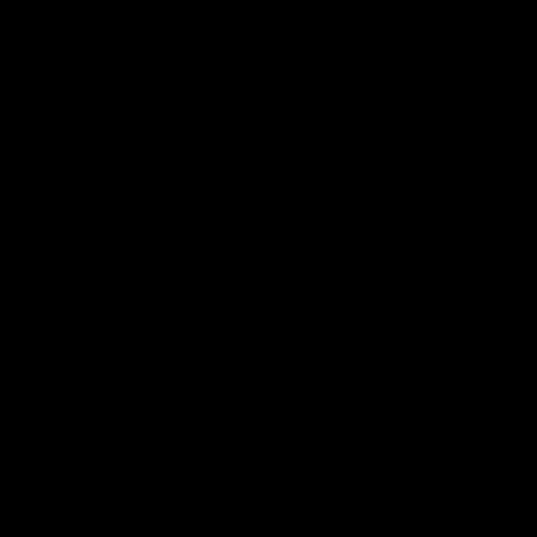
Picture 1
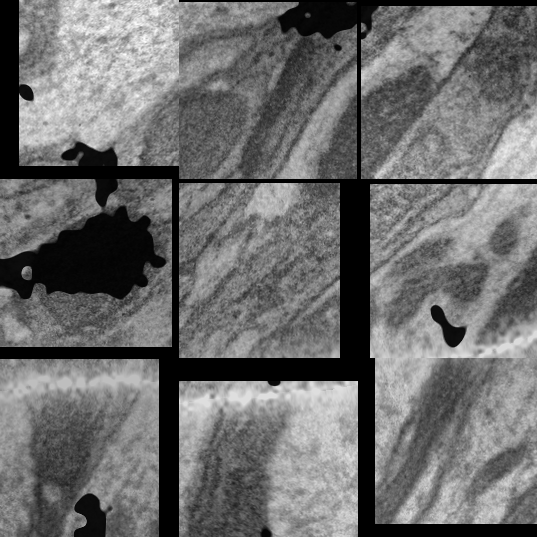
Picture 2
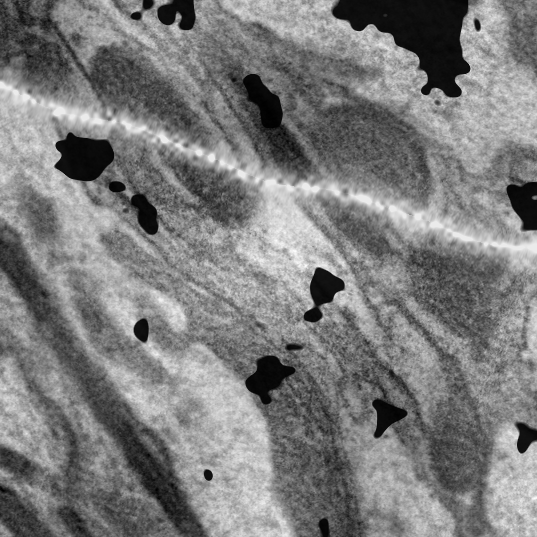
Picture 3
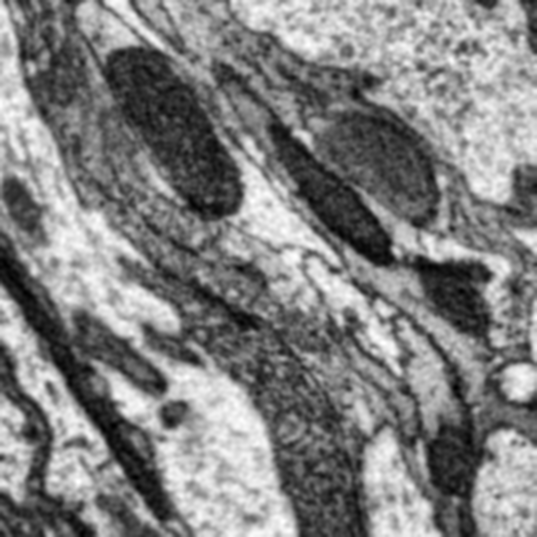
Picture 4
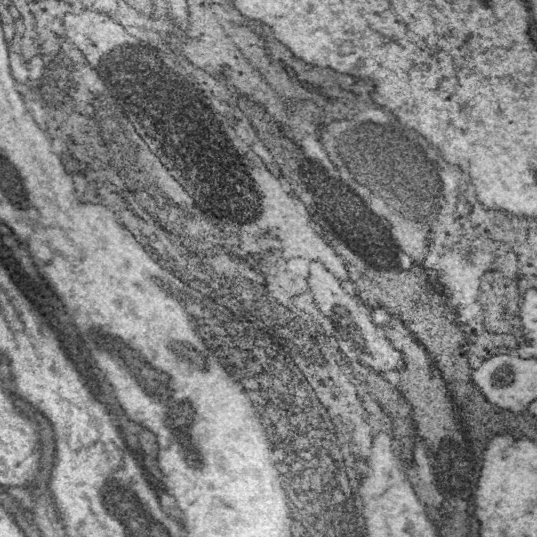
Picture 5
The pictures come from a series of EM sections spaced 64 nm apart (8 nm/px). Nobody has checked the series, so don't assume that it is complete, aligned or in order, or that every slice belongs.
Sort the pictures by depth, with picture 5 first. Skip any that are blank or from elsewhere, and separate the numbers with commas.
5, 4, 3, 2

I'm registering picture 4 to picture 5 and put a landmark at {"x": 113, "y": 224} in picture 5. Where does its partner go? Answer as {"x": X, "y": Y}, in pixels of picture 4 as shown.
{"x": 109, "y": 228}

